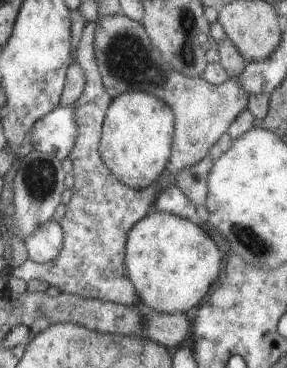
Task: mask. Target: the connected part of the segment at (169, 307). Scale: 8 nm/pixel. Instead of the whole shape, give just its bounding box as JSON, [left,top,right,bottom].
[124,211,222,314]

